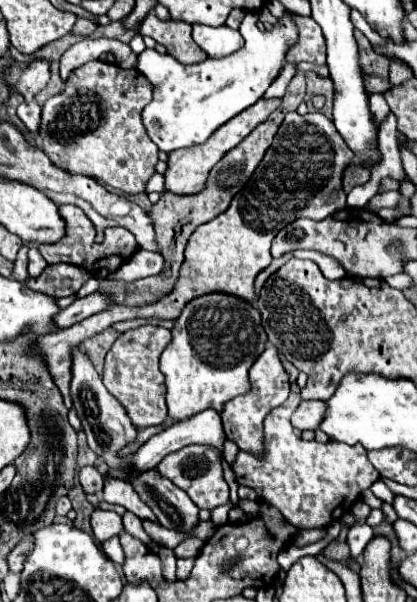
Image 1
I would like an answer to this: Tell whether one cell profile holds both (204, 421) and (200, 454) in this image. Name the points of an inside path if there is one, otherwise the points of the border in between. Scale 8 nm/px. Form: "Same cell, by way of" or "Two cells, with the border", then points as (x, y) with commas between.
Two cells, with the border (157, 468), (158, 463), (165, 459), (166, 455), (193, 444), (212, 446), (221, 452)

